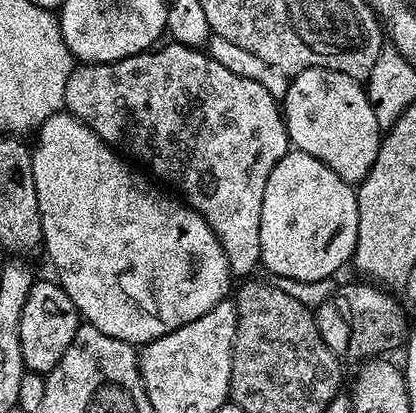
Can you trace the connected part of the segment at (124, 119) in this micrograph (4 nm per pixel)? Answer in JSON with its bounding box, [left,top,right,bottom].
[65,43,291,277]

